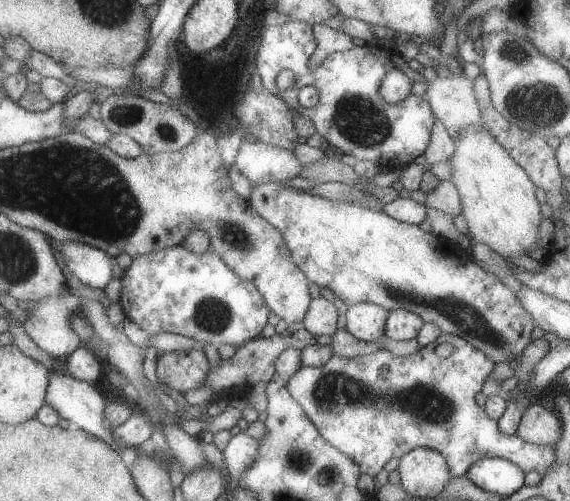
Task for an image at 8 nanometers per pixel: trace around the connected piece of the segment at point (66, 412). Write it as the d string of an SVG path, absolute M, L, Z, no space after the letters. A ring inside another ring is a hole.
M51 372L46 401L52 405L52 407L55 407L63 418L68 421L73 421L80 428L84 428L86 431L93 433L96 437L114 446L118 451L132 449L135 457L137 458L139 456L142 447L126 448L121 442L118 442L117 438L113 435L113 429L105 422L107 399L102 395L100 389L96 389L94 383L80 381L74 376Z

